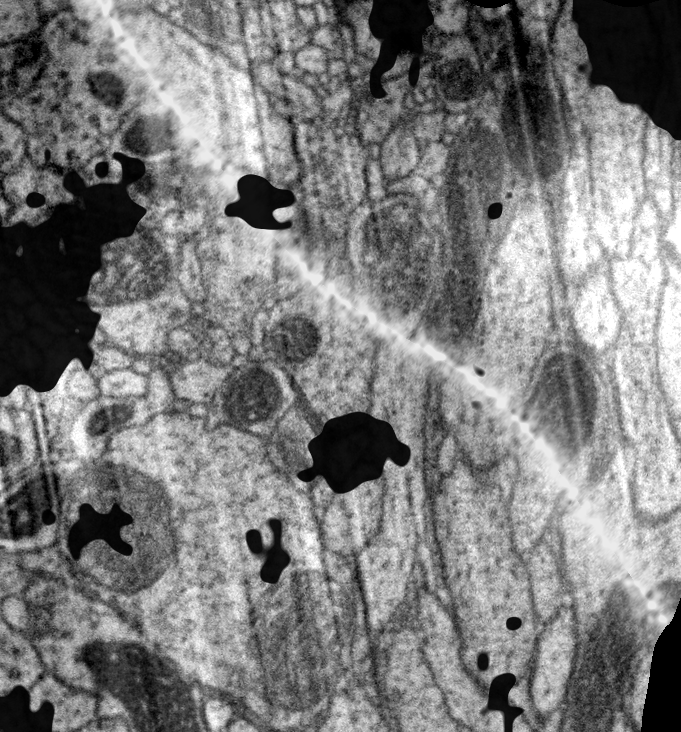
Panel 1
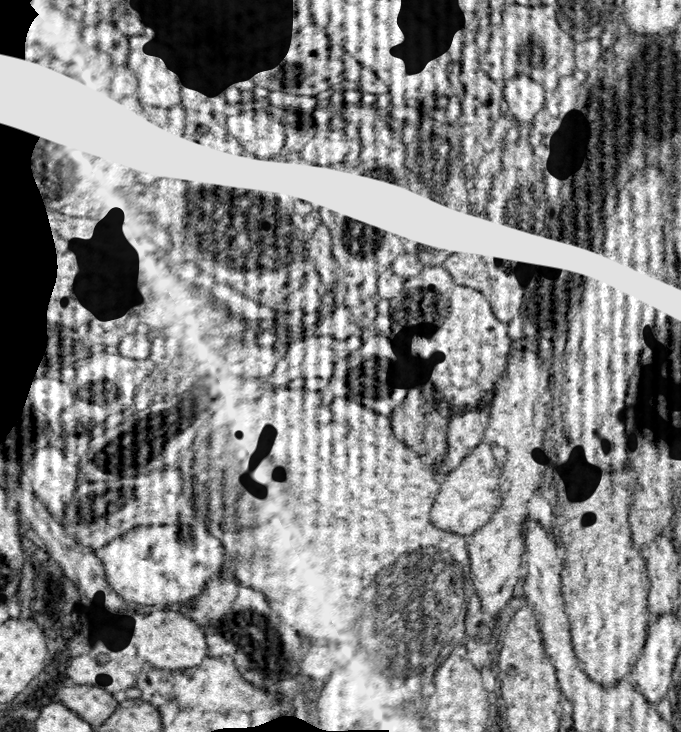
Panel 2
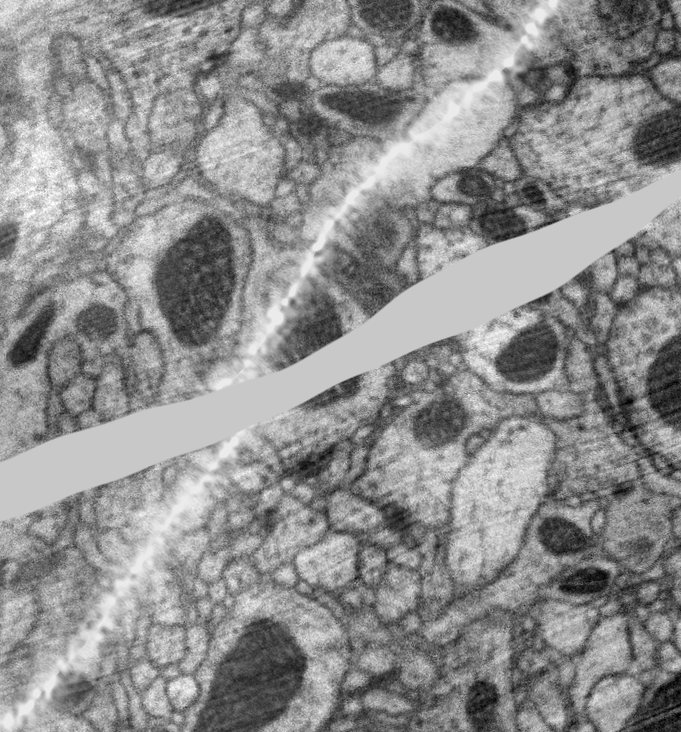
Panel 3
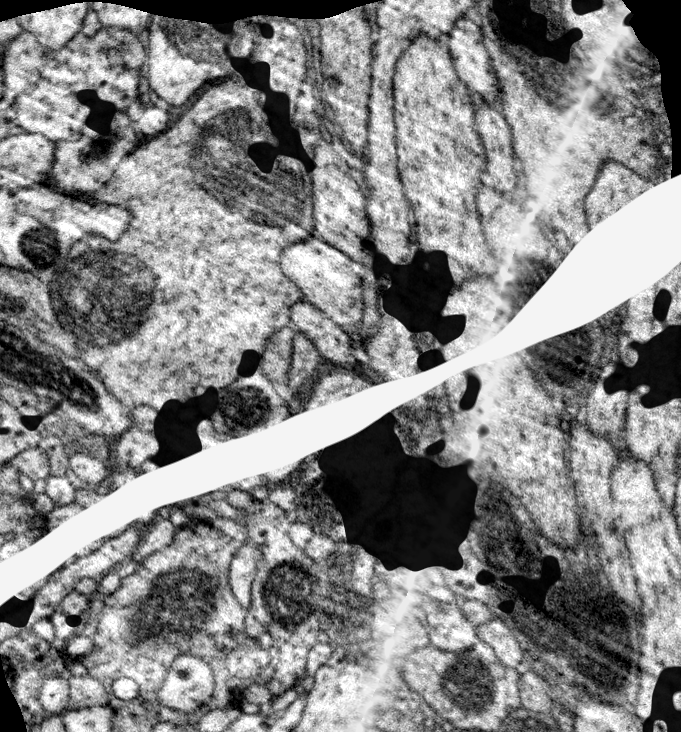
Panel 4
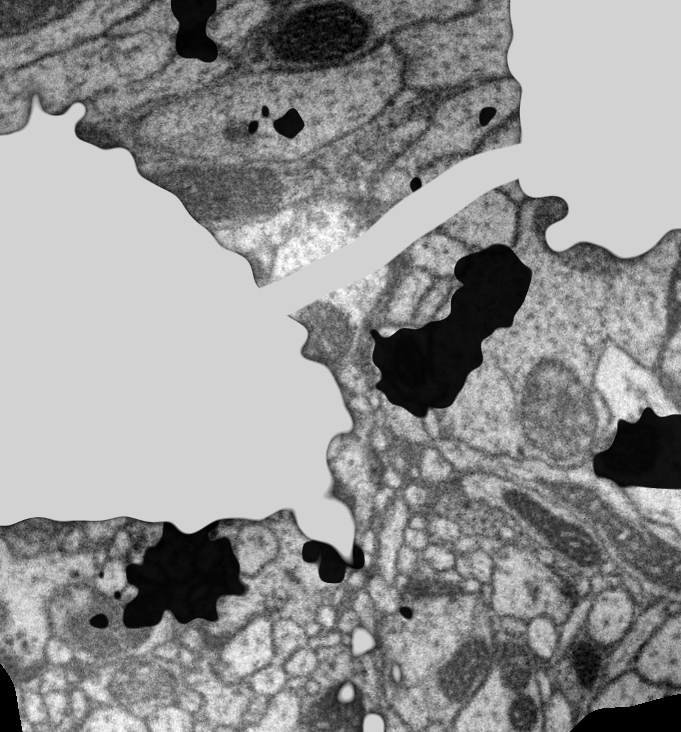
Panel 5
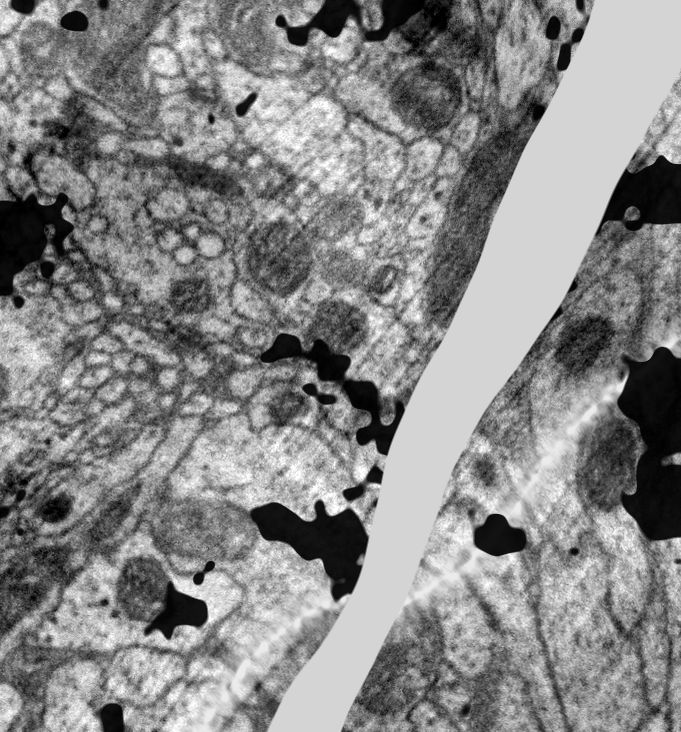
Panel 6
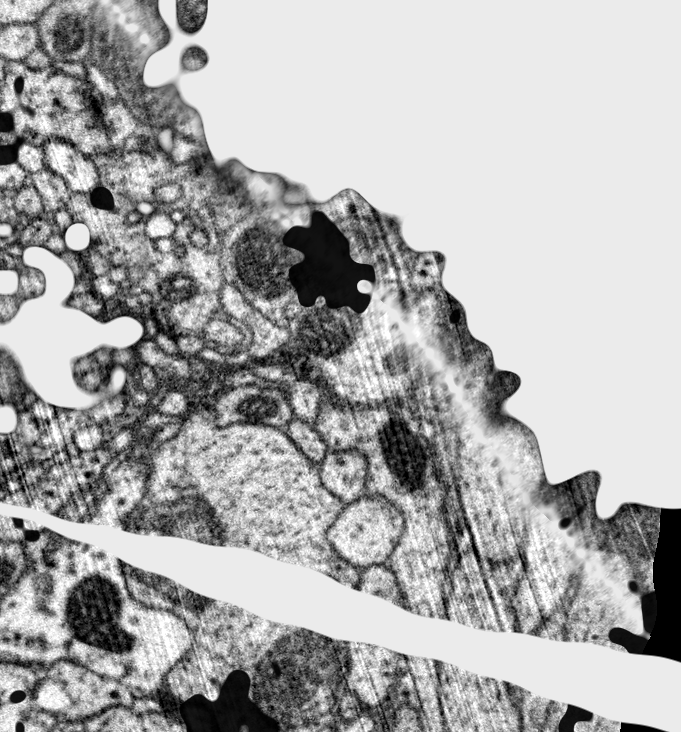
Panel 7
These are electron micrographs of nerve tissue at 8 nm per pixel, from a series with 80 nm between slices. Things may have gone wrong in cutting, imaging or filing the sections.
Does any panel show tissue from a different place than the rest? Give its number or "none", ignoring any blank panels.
3

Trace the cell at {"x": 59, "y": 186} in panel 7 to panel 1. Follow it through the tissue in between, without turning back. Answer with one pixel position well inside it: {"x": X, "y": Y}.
{"x": 17, "y": 187}

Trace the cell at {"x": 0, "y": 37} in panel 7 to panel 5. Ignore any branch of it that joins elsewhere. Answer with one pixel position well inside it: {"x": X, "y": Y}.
{"x": 169, "y": 725}

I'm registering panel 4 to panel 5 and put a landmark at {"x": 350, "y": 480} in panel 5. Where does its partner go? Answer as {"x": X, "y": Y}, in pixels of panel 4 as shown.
{"x": 199, "y": 556}

